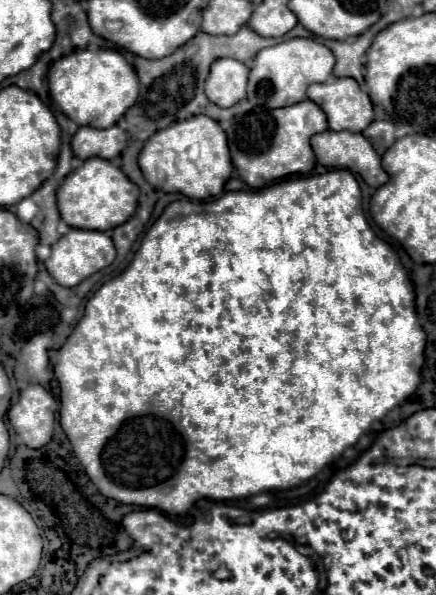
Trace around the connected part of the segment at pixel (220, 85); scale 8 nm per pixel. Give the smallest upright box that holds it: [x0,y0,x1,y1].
[204,59,248,107]

